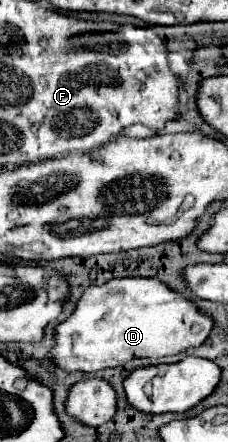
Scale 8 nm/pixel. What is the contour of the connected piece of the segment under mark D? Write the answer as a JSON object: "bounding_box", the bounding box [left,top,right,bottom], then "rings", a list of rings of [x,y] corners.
{"bounding_box":[46,277,212,373],"rings":[[[124,277],[124,279],[110,279],[104,285],[90,285],[82,297],[76,301],[76,309],[72,315],[58,323],[56,333],[54,333],[54,347],[48,351],[46,359],[50,359],[58,369],[66,369],[70,373],[80,371],[80,373],[96,373],[106,367],[118,367],[124,365],[126,361],[134,357],[166,357],[166,355],[176,355],[188,347],[198,347],[204,343],[212,329],[212,319],[196,309],[196,305],[174,291],[170,291],[164,283],[158,279],[134,279],[134,277]]]}

